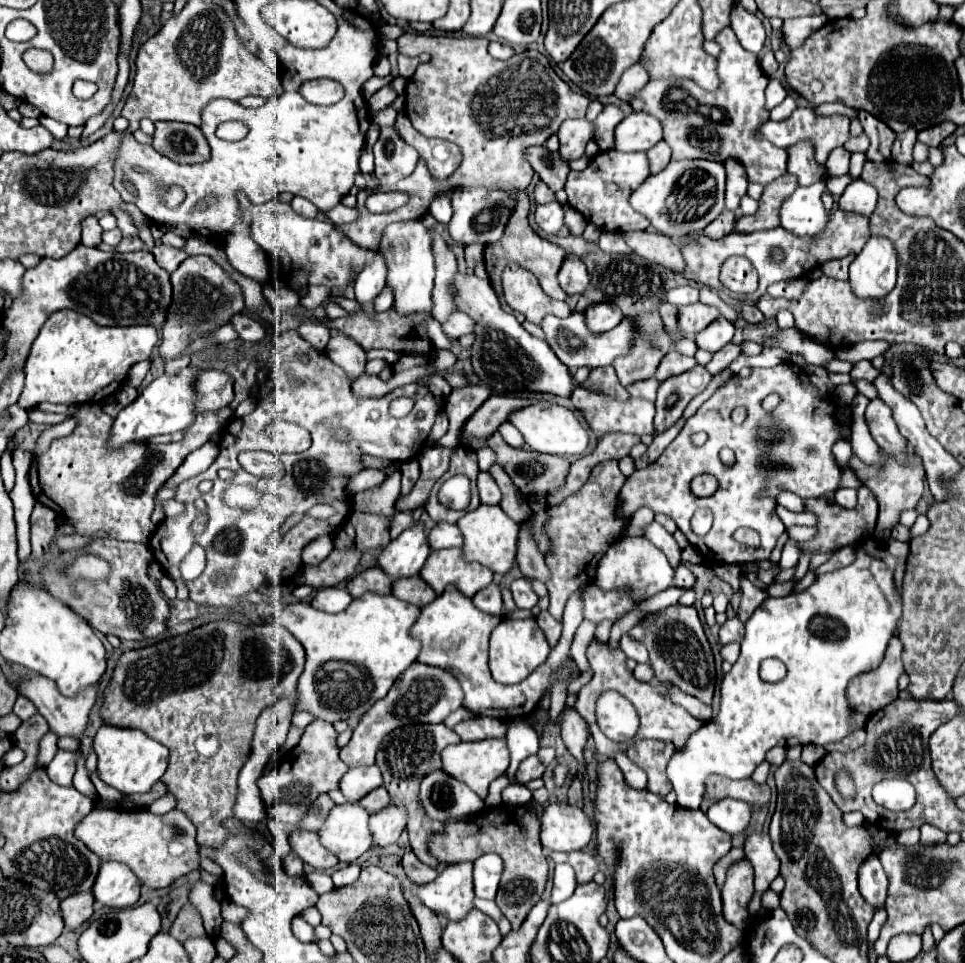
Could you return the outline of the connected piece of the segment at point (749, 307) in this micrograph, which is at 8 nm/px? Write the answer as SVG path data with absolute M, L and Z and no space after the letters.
M743 304L741 316L743 316L743 320L747 320L749 324L759 324L759 322L765 320L765 316L761 314L761 310L759 310L755 304Z

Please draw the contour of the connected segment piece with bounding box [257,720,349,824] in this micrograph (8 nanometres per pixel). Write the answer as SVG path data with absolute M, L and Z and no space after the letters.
M325 720L311 722L305 728L299 744L281 758L281 762L275 766L273 772L269 772L257 782L271 818L279 818L285 824L301 822L307 816L311 804L321 794L339 788L339 782L343 774L349 770L349 766L339 758L337 736L339 734L333 728L333 724Z

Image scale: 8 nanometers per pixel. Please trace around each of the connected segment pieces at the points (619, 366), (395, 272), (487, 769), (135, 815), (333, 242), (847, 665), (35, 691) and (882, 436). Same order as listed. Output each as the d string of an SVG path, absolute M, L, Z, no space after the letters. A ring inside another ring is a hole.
M641 312L637 320L641 330L631 354L617 358L613 364L619 382L625 388L633 382L653 378L655 368L671 348L671 340L667 338L669 334L663 330L663 322L657 312Z
M409 220L401 224L391 224L381 240L381 252L387 260L387 284L395 294L395 310L399 314L429 312L433 308L431 288L435 278L435 256L433 256L433 238L431 232L421 224L421 220Z
M487 738L479 742L459 742L453 746L447 746L443 750L443 770L449 772L453 778L459 778L461 782L467 782L471 790L479 794L479 798L487 798L489 784L499 778L509 766L509 748L505 738Z
M93 808L75 828L75 836L99 854L101 860L117 860L127 864L137 878L151 888L167 888L175 880L199 868L199 846L195 842L195 824L181 810L157 816L149 810L119 812Z
M241 198L239 206L241 220L247 222L251 238L261 248L265 248L269 256L279 258L283 268L289 270L291 262L299 264L305 270L305 274L301 276L303 284L325 284L327 288L345 286L373 258L373 252L355 246L333 222L301 216L291 208L291 204L283 204L277 198L265 204L253 204L247 198Z
M870 541L855 544L855 562L835 572L819 576L813 586L799 594L785 598L767 598L745 622L745 638L741 642L741 656L731 672L721 682L721 710L715 720L701 726L683 748L679 748L669 764L667 778L677 794L677 804L689 810L699 809L705 780L711 774L727 776L733 780L751 778L753 770L765 760L767 750L773 746L791 748L795 744L839 742L851 734L851 704L845 696L847 682L863 672L877 668L885 656L887 644L899 626L901 596L895 592L894 572L896 560L885 554L883 546L871 546ZM765 658L779 658L787 666L787 676L777 684L767 684L759 678L759 664Z
M35 676L35 678L25 678L21 680L19 684L19 694L27 696L39 714L45 716L45 720L49 722L51 726L51 732L57 736L57 738L63 738L63 736L71 736L71 738L77 738L81 740L85 728L87 728L87 716L97 700L97 692L99 692L99 682L83 688L75 698L67 698L63 694L59 694L59 688L55 688L55 682L51 682L49 678L43 678L43 676Z
M871 400L865 412L865 420L869 426L869 432L873 440L887 452L899 456L899 452L905 450L907 440L899 434L899 428L895 426L891 408L883 400Z

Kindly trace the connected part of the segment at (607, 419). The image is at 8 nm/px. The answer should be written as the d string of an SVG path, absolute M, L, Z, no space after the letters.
M577 386L571 394L573 404L583 412L589 428L595 432L597 438L601 438L607 432L633 432L633 434L653 434L653 416L655 406L653 402L641 400L641 398L629 398L627 402L619 402L615 398L609 398L601 392L589 392L581 386Z

